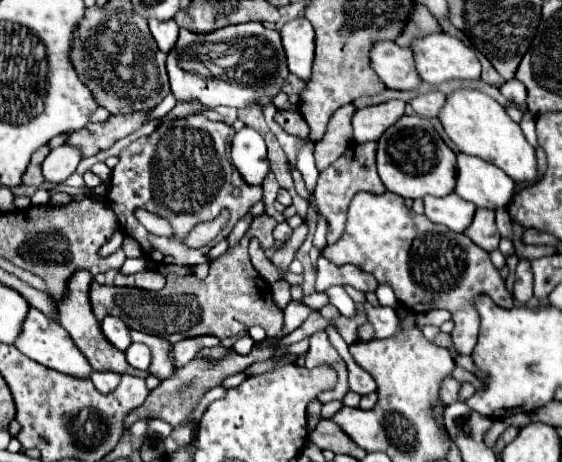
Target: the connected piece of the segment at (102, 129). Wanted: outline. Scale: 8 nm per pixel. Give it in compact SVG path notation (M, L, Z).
M136 111L130 115L112 115L104 123L90 123L78 133L68 133L66 145L72 145L74 149L78 149L82 159L92 157L104 149L110 149L116 141L134 133L144 123L148 123L150 121L148 113L150 111L142 111L142 113Z

